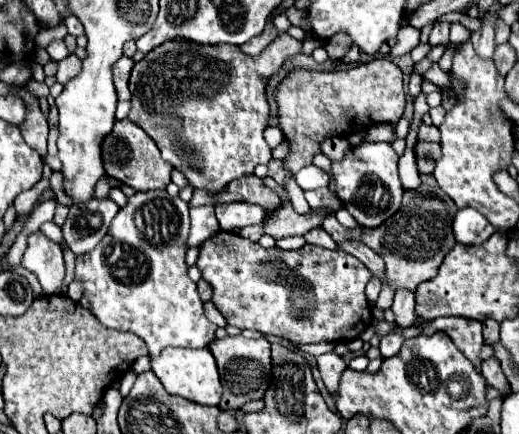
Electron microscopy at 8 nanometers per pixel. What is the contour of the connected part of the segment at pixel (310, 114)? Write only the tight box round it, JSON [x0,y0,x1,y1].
[274,59,406,173]

